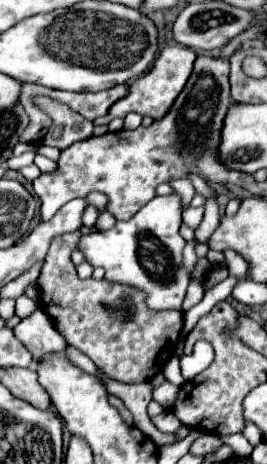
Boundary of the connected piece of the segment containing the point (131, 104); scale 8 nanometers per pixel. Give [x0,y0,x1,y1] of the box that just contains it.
[95,46,195,124]

